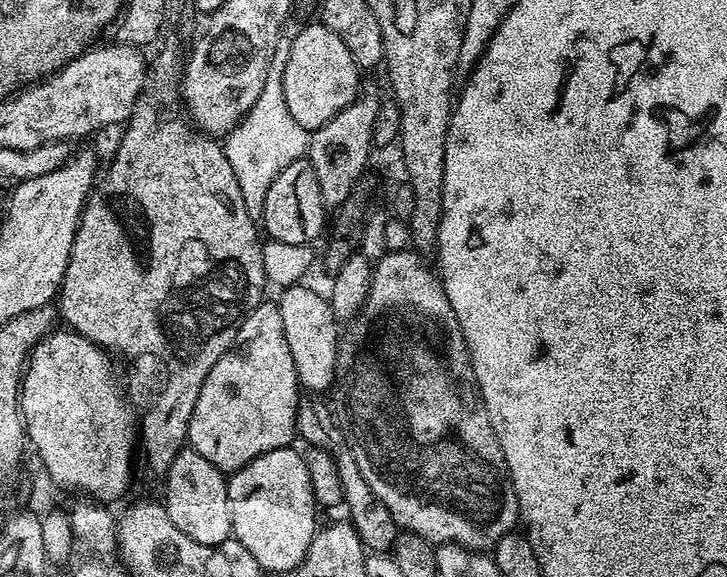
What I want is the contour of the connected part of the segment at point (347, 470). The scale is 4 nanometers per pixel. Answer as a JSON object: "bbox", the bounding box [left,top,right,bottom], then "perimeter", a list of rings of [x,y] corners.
{"bbox":[296,399,398,554],"perimeter":[[[301,399],[299,406],[296,408],[296,431],[299,439],[304,439],[306,445],[321,448],[322,451],[328,452],[328,455],[333,457],[344,491],[343,507],[348,508],[347,519],[352,521],[361,545],[372,554],[387,553],[398,535],[394,518],[390,515],[390,510],[386,510],[382,498],[378,498],[378,494],[374,494],[374,490],[370,490],[370,482],[366,482],[366,478],[362,478],[362,474],[358,470],[358,462],[354,462],[352,451],[347,446],[344,433],[340,431],[340,425],[336,423],[333,413],[329,411],[326,404],[326,409],[324,409],[324,404],[320,400],[323,399]]]}

